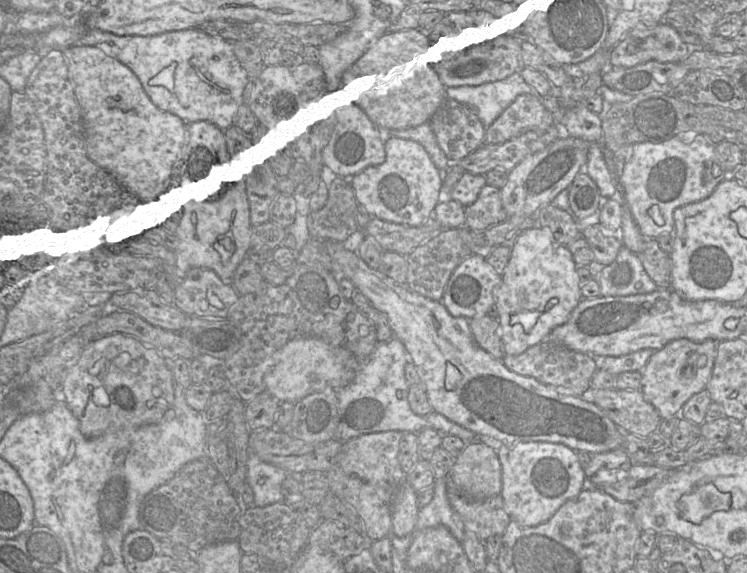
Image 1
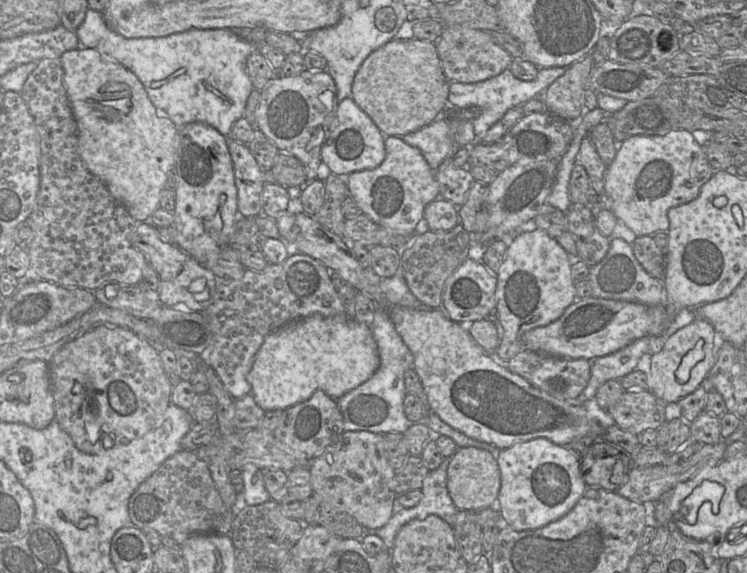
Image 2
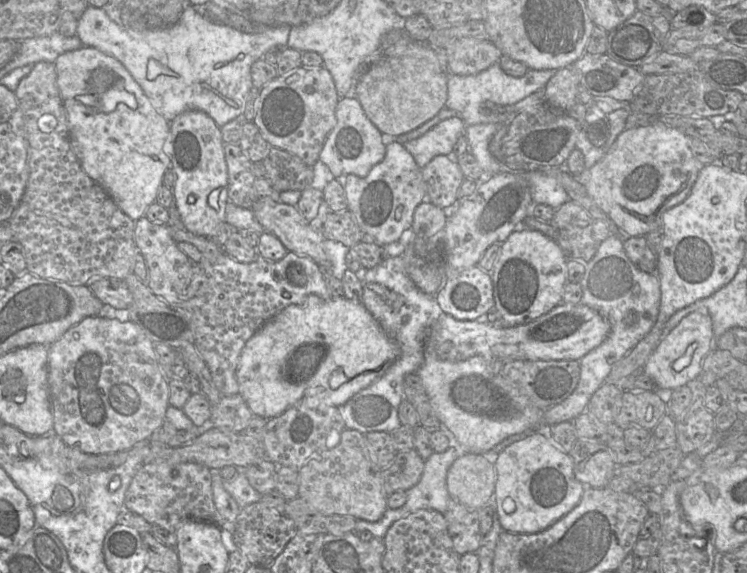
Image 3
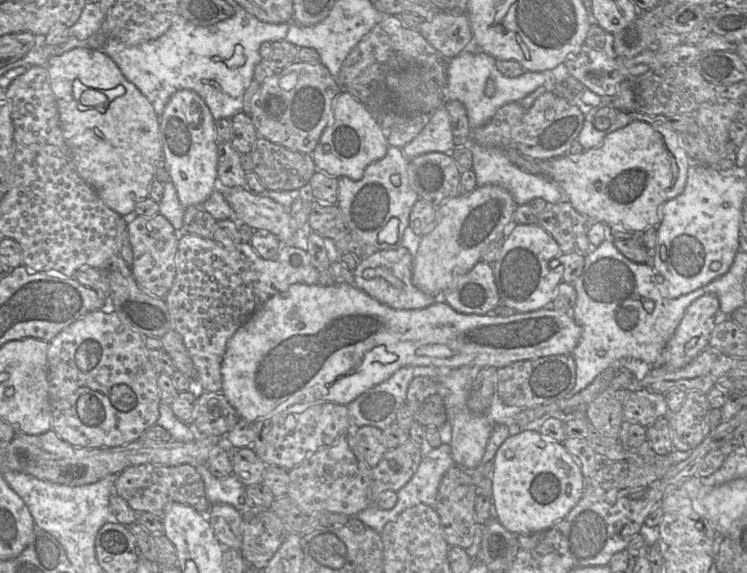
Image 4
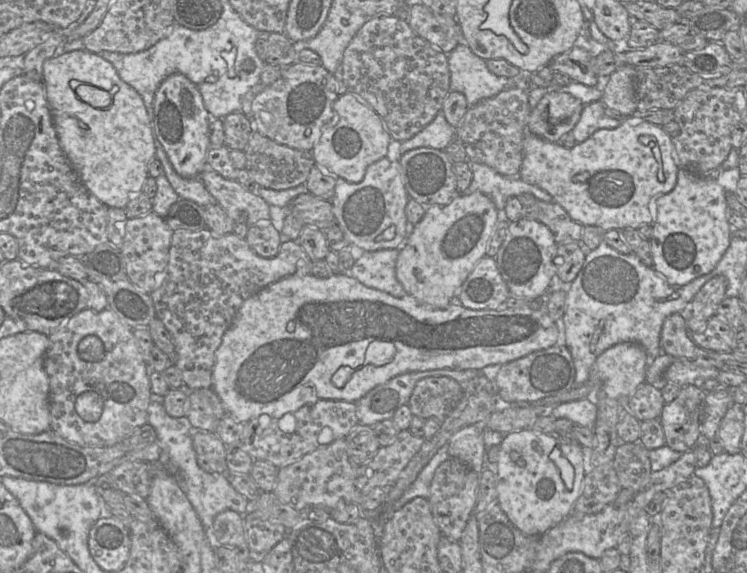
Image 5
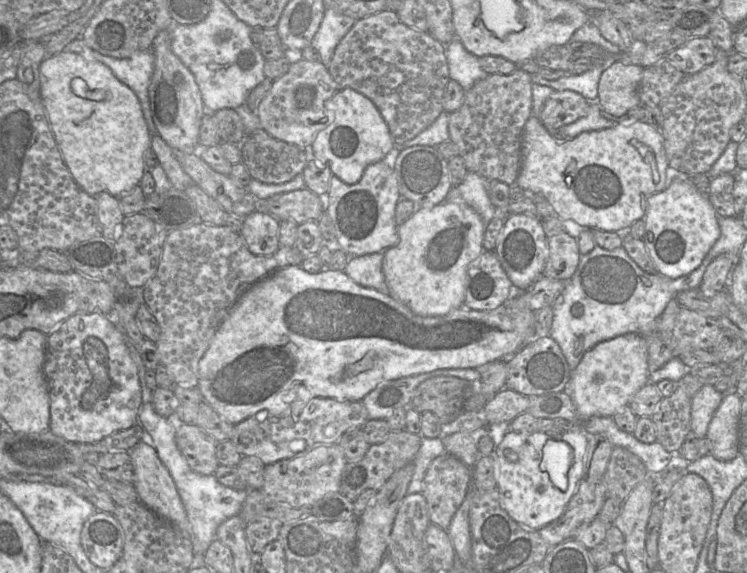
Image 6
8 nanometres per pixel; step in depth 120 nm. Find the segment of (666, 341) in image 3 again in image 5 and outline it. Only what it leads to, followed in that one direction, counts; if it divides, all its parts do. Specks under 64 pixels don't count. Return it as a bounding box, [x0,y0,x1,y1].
[682,276,727,333]

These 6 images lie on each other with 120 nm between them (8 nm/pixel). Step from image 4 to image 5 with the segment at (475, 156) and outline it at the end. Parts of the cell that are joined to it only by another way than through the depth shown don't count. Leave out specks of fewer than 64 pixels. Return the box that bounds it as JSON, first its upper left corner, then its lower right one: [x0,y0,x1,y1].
[464,163,552,213]

